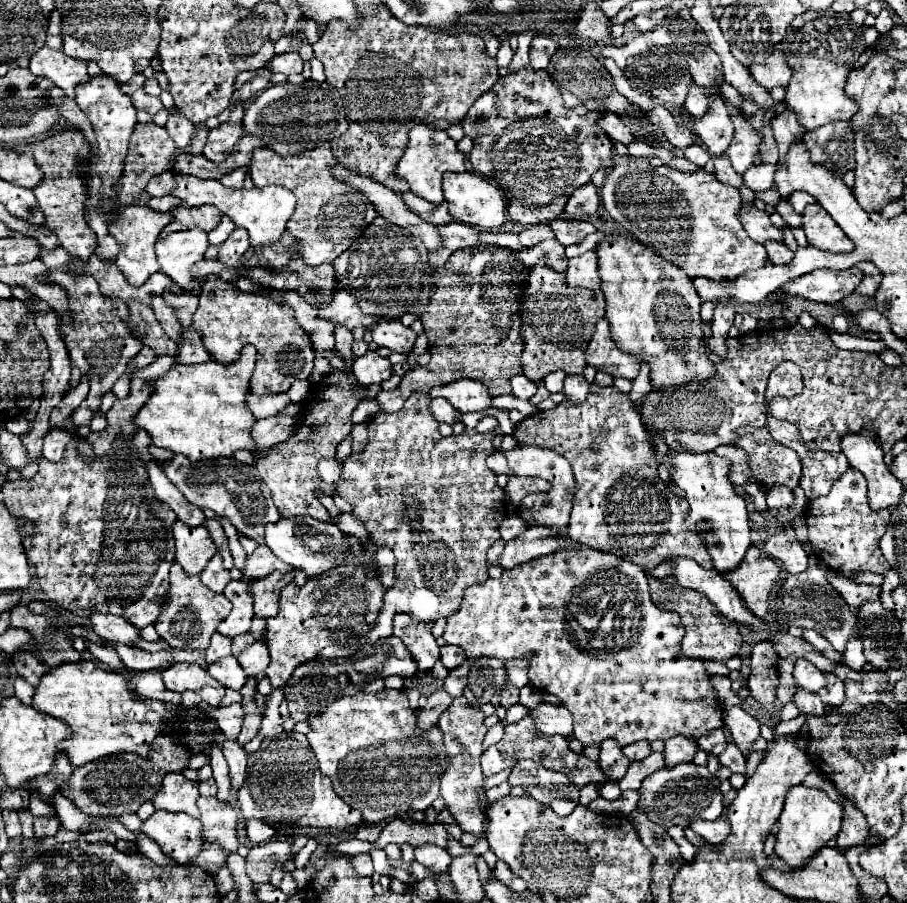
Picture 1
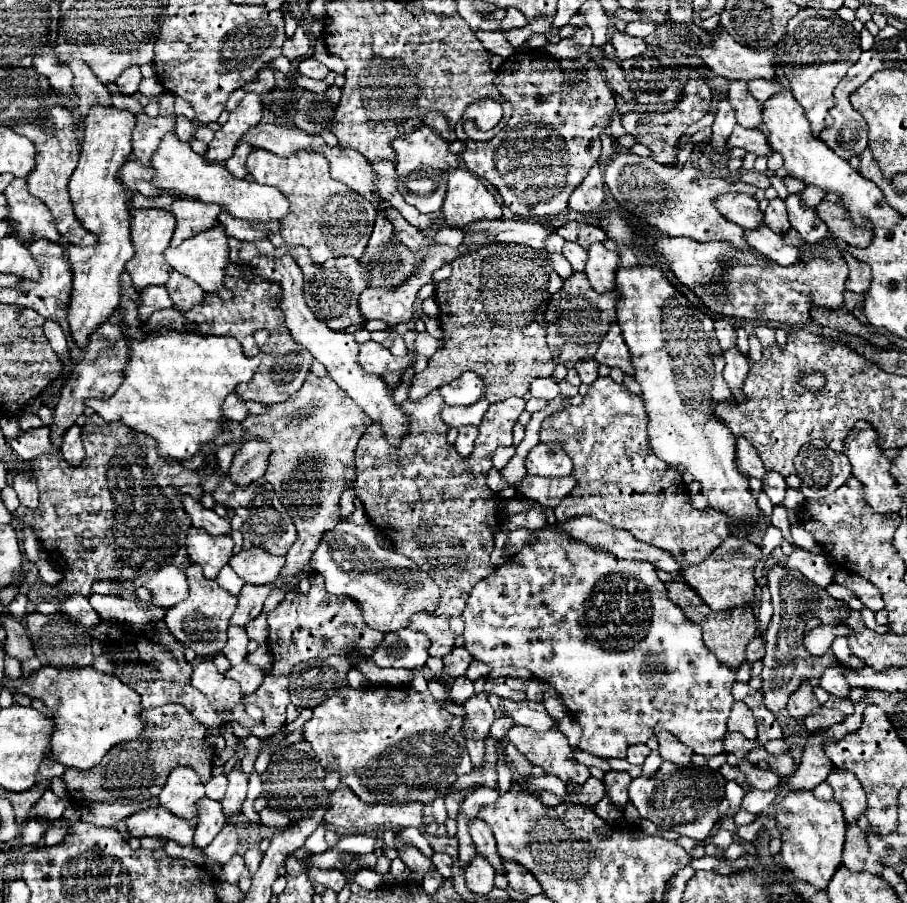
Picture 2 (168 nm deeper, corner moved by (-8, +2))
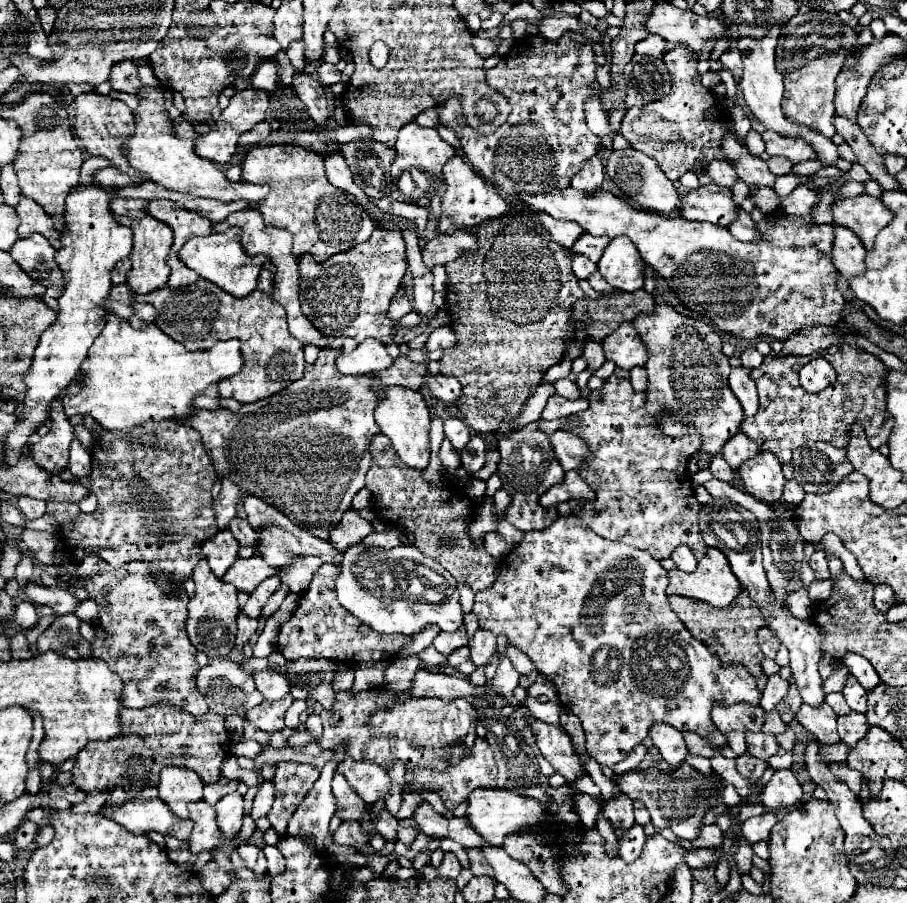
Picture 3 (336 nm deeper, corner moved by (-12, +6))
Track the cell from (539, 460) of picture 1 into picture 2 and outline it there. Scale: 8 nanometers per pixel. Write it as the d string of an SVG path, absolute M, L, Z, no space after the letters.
M555 441L539 443L525 459L527 473L542 477L566 477L571 475L571 457Z

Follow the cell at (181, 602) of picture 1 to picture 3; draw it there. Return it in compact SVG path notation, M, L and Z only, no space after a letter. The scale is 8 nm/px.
M203 559L193 573L195 581L195 595L187 603L187 635L191 643L197 647L197 651L203 651L207 657L223 657L229 655L233 645L235 645L235 635L237 635L237 625L235 619L239 615L239 605L237 605L237 589L231 583L225 583L217 579L207 561Z

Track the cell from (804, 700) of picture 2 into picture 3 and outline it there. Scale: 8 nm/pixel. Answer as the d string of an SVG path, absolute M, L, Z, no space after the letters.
M807 703L801 705L799 713L797 713L797 721L817 737L817 741L837 741L837 715L835 711L823 703L819 707L811 707Z

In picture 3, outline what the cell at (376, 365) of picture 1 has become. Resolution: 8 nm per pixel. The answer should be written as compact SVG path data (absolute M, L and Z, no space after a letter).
M365 339L349 355L337 357L337 369L343 375L367 375L373 371L383 371L393 363L387 347L377 339Z

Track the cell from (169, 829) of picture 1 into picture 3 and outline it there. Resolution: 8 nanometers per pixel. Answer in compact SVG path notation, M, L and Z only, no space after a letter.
M159 797L155 799L131 799L119 811L109 811L105 817L123 825L127 831L135 835L145 835L149 831L157 831L163 835L173 835L177 839L187 839L193 829L191 819L179 819L171 813Z

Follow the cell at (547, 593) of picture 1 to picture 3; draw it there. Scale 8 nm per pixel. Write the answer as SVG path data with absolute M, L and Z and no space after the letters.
M561 515L553 521L553 525L549 525L547 529L541 529L541 531L529 531L525 533L523 541L507 555L501 559L499 563L499 573L497 573L497 579L483 591L475 593L475 605L473 605L473 613L479 621L479 629L485 629L485 631L491 631L493 635L505 635L507 643L511 643L513 647L517 647L519 651L523 651L539 669L539 673L543 673L549 681L553 681L553 685L557 687L557 695L559 695L559 701L563 703L563 707L567 711L571 711L573 715L577 715L581 719L581 725L583 725L583 731L585 731L585 747L587 747L587 753L601 765L605 767L613 767L617 765L619 761L623 761L627 757L627 753L639 745L647 735L649 735L649 729L651 725L655 723L667 723L667 725L673 725L675 729L679 729L681 733L697 733L699 737L703 737L705 741L711 743L713 747L713 757L711 757L711 767L715 773L719 773L727 783L735 785L737 787L737 793L745 799L753 793L753 787L755 787L755 781L747 781L743 779L737 769L735 769L735 761L733 759L727 759L723 757L723 749L727 747L727 737L725 733L719 733L721 729L717 729L713 725L713 719L711 719L711 711L715 705L733 705L733 703L739 703L739 701L745 701L745 703L751 703L751 705L759 705L759 699L761 699L761 693L757 689L757 681L755 677L743 669L743 665L739 663L725 663L719 659L717 653L713 653L703 641L695 639L687 627L681 623L681 619L671 611L669 603L667 603L667 589L669 585L669 579L667 579L667 571L663 569L663 565L653 559L647 551L641 551L637 547L631 547L631 545L625 545L625 543L619 543L619 541L611 541L611 539L603 539L599 537L597 533L593 533L579 517L575 515Z

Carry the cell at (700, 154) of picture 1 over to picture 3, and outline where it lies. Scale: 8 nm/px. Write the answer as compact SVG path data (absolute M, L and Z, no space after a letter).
M713 161L707 165L707 175L711 177L713 183L721 185L721 187L733 187L733 181L737 179L735 169L727 163L727 161Z

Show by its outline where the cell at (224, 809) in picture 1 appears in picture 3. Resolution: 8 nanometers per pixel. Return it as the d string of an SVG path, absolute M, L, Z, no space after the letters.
M195 801L189 805L189 817L195 821L191 837L187 839L189 849L193 853L215 849L221 841L221 831L217 825L215 807L209 805L207 801Z

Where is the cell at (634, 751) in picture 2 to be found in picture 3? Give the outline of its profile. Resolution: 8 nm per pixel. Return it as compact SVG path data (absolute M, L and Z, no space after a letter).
M637 745L629 755L627 755L627 759L625 761L621 761L619 765L615 765L613 767L613 773L615 775L623 775L623 773L627 773L627 771L631 771L631 769L635 769L641 761L643 761L643 757L647 755L647 747L645 745Z

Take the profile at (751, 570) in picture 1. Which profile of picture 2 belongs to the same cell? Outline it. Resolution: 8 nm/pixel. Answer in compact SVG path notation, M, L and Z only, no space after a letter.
M713 551L711 557L707 557L707 561L685 567L683 577L679 577L679 579L683 583L687 583L713 611L725 611L725 609L733 609L733 607L751 607L755 601L757 589L759 589L759 585L755 583L755 577L753 577L753 565L755 565L753 557L745 557L745 555L721 557L721 553Z

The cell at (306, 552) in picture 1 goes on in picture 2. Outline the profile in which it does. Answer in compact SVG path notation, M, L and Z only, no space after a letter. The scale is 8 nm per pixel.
M337 523L333 531L323 535L311 557L311 567L325 577L329 593L351 597L351 601L359 605L363 621L381 633L405 629L415 613L433 615L439 607L439 585L435 585L429 573L419 569L415 561L381 547L371 523Z

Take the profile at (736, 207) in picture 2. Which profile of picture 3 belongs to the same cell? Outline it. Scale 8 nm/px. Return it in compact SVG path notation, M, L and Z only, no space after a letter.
M703 185L689 191L681 199L681 215L691 221L709 221L729 227L739 213L739 205L733 201L733 193L727 187Z

